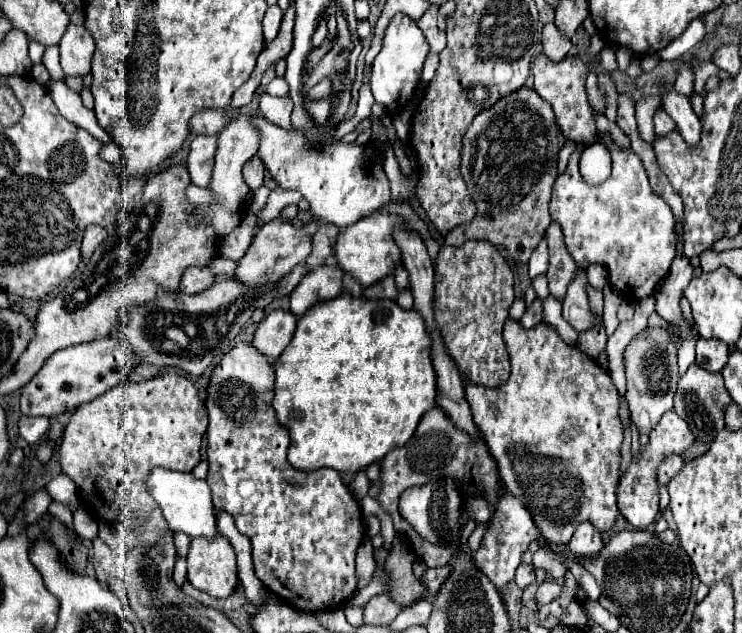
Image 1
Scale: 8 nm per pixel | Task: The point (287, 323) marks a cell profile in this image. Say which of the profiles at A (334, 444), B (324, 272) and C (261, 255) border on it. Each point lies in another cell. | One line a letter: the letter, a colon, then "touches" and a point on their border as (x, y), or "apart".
A: touches (289, 342)
B: touches (293, 313)
C: apart

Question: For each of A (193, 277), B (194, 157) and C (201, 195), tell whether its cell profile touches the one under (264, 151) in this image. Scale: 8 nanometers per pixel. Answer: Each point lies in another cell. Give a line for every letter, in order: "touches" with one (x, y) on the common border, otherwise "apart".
A: apart
B: apart
C: apart

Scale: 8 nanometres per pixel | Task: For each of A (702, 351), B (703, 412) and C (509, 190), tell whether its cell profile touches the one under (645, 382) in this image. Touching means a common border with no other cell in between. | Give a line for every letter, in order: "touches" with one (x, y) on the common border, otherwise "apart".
A: apart
B: touches (675, 392)
C: apart

